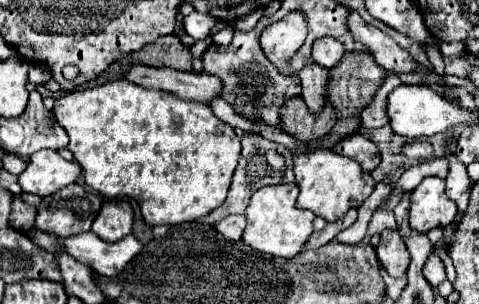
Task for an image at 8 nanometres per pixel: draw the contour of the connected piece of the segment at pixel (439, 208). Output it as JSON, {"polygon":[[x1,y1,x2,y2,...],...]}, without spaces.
{"polygon":[[425,177,411,191,409,225,419,233,427,233,433,227,449,225,457,215,457,207,445,195,445,179]]}

